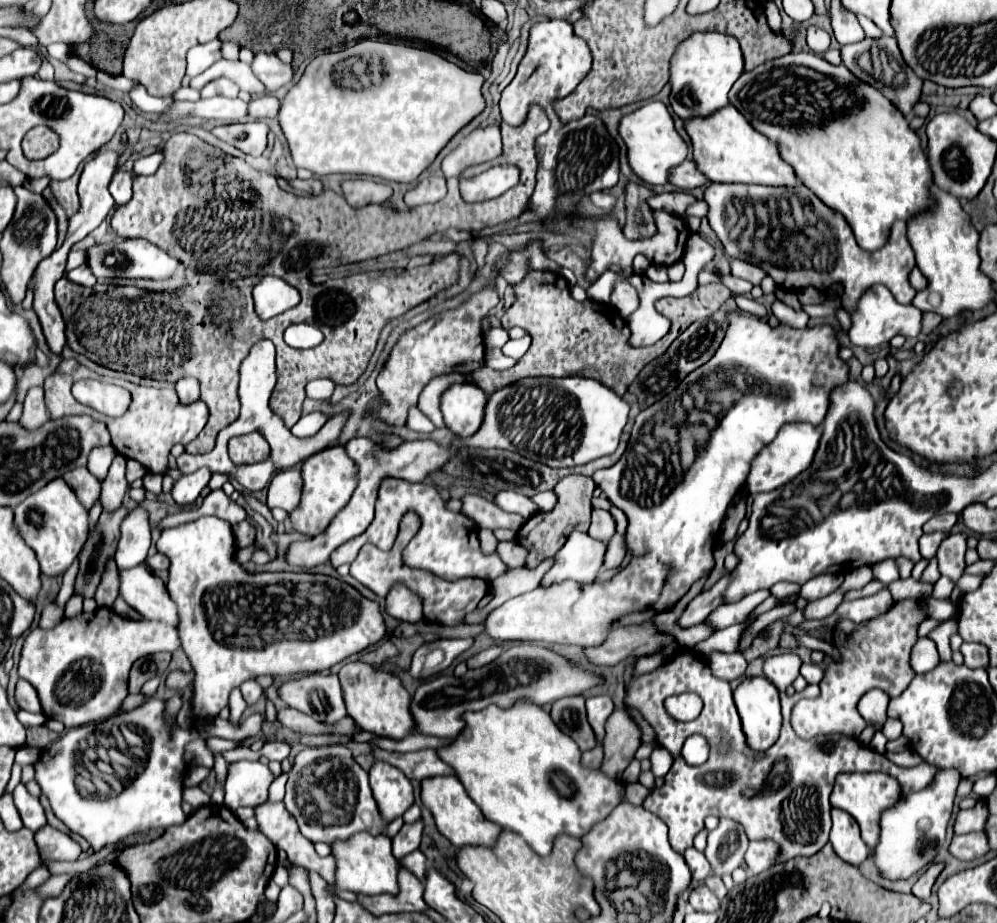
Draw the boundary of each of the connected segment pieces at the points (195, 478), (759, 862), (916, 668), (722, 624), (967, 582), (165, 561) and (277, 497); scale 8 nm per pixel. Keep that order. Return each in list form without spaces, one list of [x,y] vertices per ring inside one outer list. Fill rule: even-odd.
[[[199,468],[197,472],[183,476],[173,486],[173,492],[171,492],[173,494],[173,500],[177,504],[181,504],[181,506],[193,504],[197,500],[197,496],[201,494],[201,490],[207,486],[209,478],[211,478],[211,472],[207,468]]]
[[[751,842],[749,850],[745,854],[745,864],[747,864],[749,872],[755,876],[755,874],[761,874],[771,868],[775,854],[777,854],[775,842]]]
[[[919,638],[917,644],[913,646],[913,652],[911,652],[911,668],[913,668],[913,672],[927,674],[937,664],[939,664],[939,654],[937,654],[935,642],[929,640],[929,638]]]
[[[759,590],[751,596],[745,596],[743,602],[719,606],[706,618],[704,623],[712,626],[715,631],[729,628],[733,624],[741,624],[751,614],[751,610],[755,610],[769,596],[771,596],[769,590]]]
[[[963,574],[963,578],[959,578],[959,582],[957,582],[957,588],[959,588],[961,592],[971,592],[971,590],[979,588],[979,584],[981,584],[981,576]]]
[[[159,552],[155,556],[149,556],[145,562],[147,562],[147,566],[151,570],[167,570],[169,568],[169,558],[163,556],[163,554],[159,554]]]
[[[289,468],[277,472],[275,478],[271,480],[267,506],[269,510],[273,508],[293,510],[295,504],[299,504],[299,496],[301,496],[301,474],[297,468]]]

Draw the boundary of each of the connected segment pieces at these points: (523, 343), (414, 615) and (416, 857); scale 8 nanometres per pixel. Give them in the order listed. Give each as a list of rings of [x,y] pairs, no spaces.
[[[525,334],[523,338],[519,340],[509,340],[505,346],[503,346],[503,354],[505,356],[511,356],[515,360],[521,360],[521,356],[529,350],[529,344],[531,344],[531,338]]]
[[[395,584],[389,590],[387,602],[385,602],[385,612],[389,616],[401,620],[401,622],[419,622],[419,620],[423,620],[421,598],[403,584]]]
[[[419,850],[407,854],[407,856],[401,860],[401,866],[407,868],[411,874],[415,874],[419,880],[425,880],[425,856],[423,856]]]

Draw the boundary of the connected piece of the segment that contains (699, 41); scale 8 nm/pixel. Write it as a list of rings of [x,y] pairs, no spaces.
[[[695,32],[691,34],[687,40],[683,40],[677,46],[675,56],[671,58],[671,108],[673,112],[681,118],[681,120],[689,120],[689,118],[707,118],[711,114],[715,114],[717,110],[729,106],[729,90],[733,88],[733,84],[739,80],[739,76],[745,72],[743,68],[743,54],[739,48],[739,42],[727,34],[719,34],[719,32]]]

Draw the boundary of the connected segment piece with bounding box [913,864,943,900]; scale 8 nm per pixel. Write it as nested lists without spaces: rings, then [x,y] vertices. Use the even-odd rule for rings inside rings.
[[[931,864],[931,868],[927,872],[921,874],[921,878],[915,882],[913,886],[913,896],[917,896],[919,900],[927,900],[931,896],[931,886],[935,882],[935,878],[939,876],[943,864]]]

